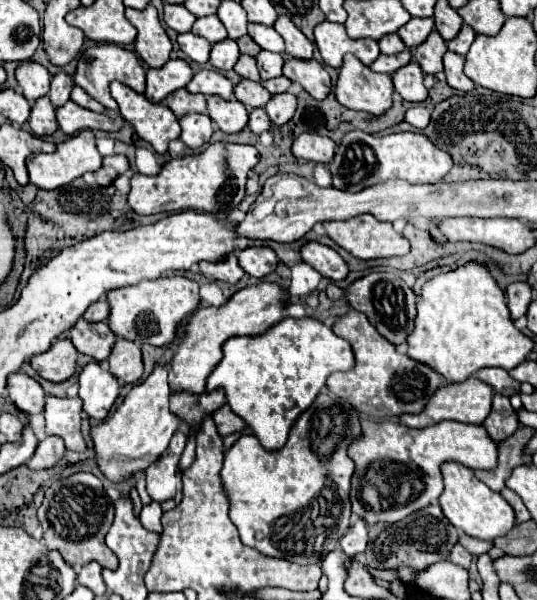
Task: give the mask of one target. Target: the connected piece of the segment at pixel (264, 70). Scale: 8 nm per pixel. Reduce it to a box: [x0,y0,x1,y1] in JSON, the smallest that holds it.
[255,51,283,81]

